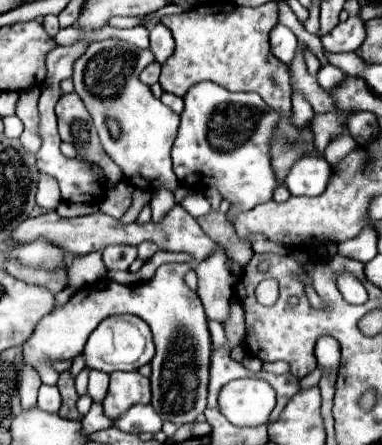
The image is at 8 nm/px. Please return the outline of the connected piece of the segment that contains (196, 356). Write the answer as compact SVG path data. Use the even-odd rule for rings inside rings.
M166 263L158 267L153 279L141 285L119 285L109 279L101 279L89 287L77 291L63 307L45 315L31 339L23 345L25 363L33 365L45 385L55 385L59 373L53 371L47 361L73 359L85 347L89 333L109 315L137 315L141 317L151 333L157 353L151 361L151 405L161 419L175 425L193 423L207 405L207 385L211 367L211 333L207 317L198 295L185 283L184 277L192 269L189 263Z

